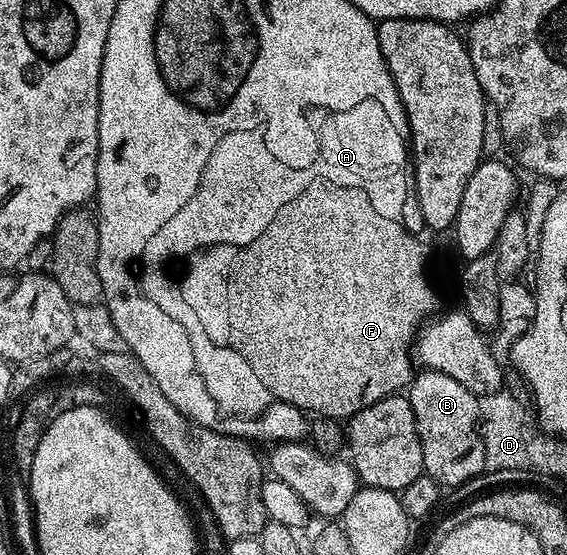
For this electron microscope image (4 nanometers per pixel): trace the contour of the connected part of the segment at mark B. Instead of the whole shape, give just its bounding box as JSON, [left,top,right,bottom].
[408,369,485,487]

